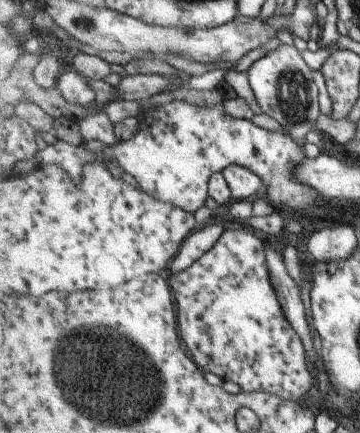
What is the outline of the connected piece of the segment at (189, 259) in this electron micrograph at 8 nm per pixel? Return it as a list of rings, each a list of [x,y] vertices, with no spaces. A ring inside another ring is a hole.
[[[214,223],[191,233],[190,237],[182,244],[182,249],[179,249],[174,261],[171,262],[171,273],[175,274],[188,269],[220,241],[224,232],[222,225]]]

